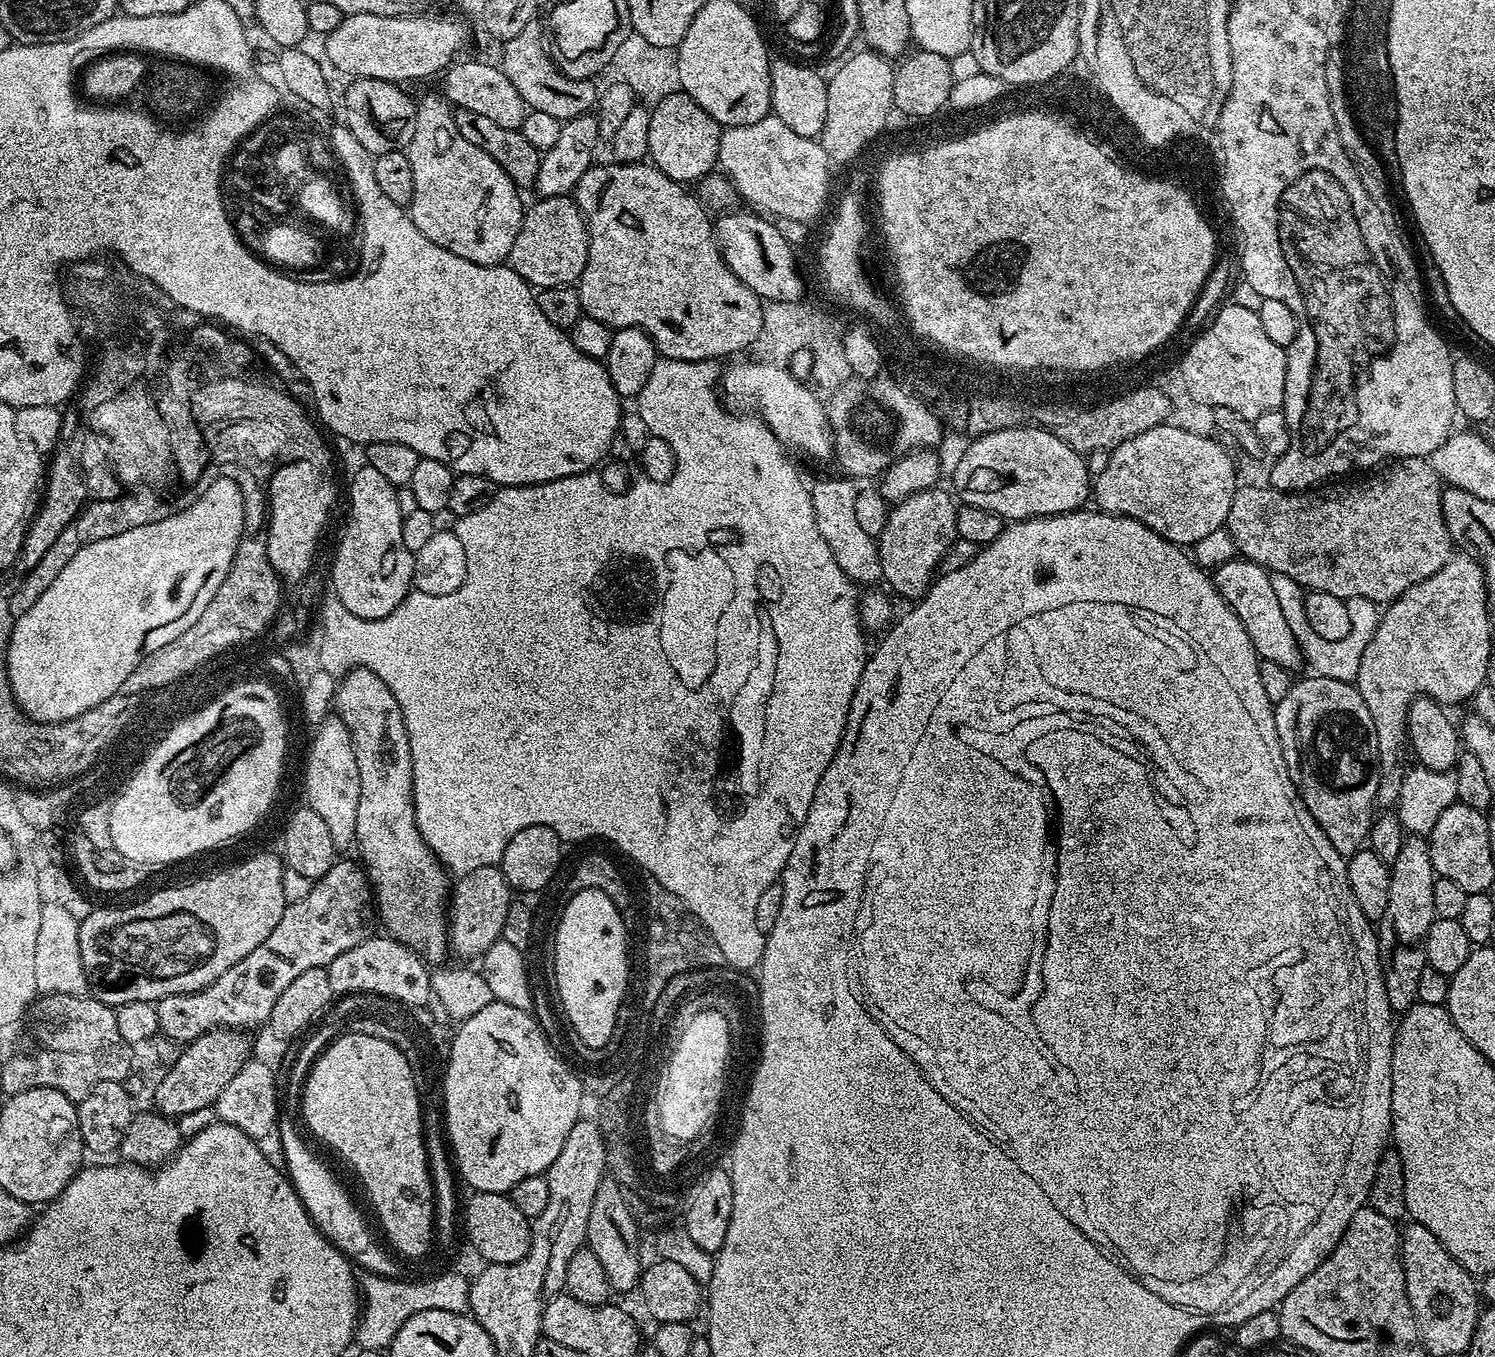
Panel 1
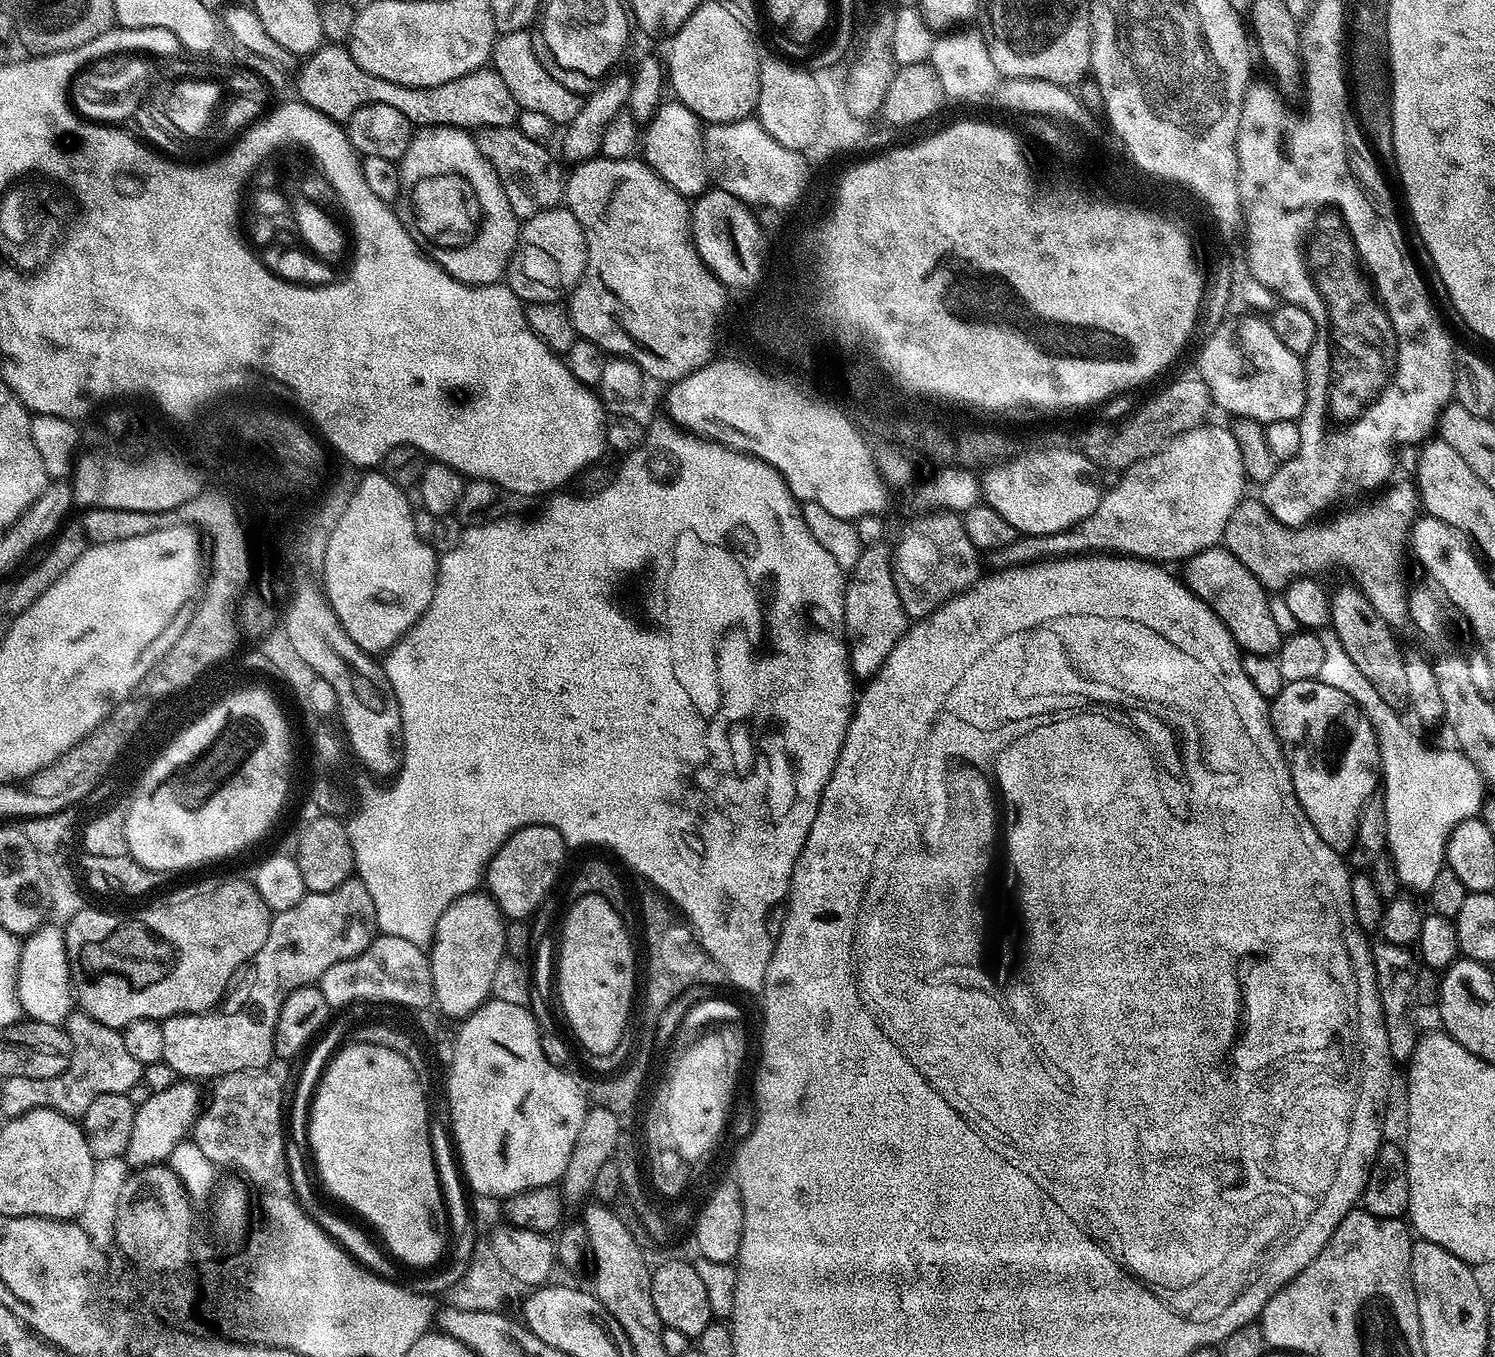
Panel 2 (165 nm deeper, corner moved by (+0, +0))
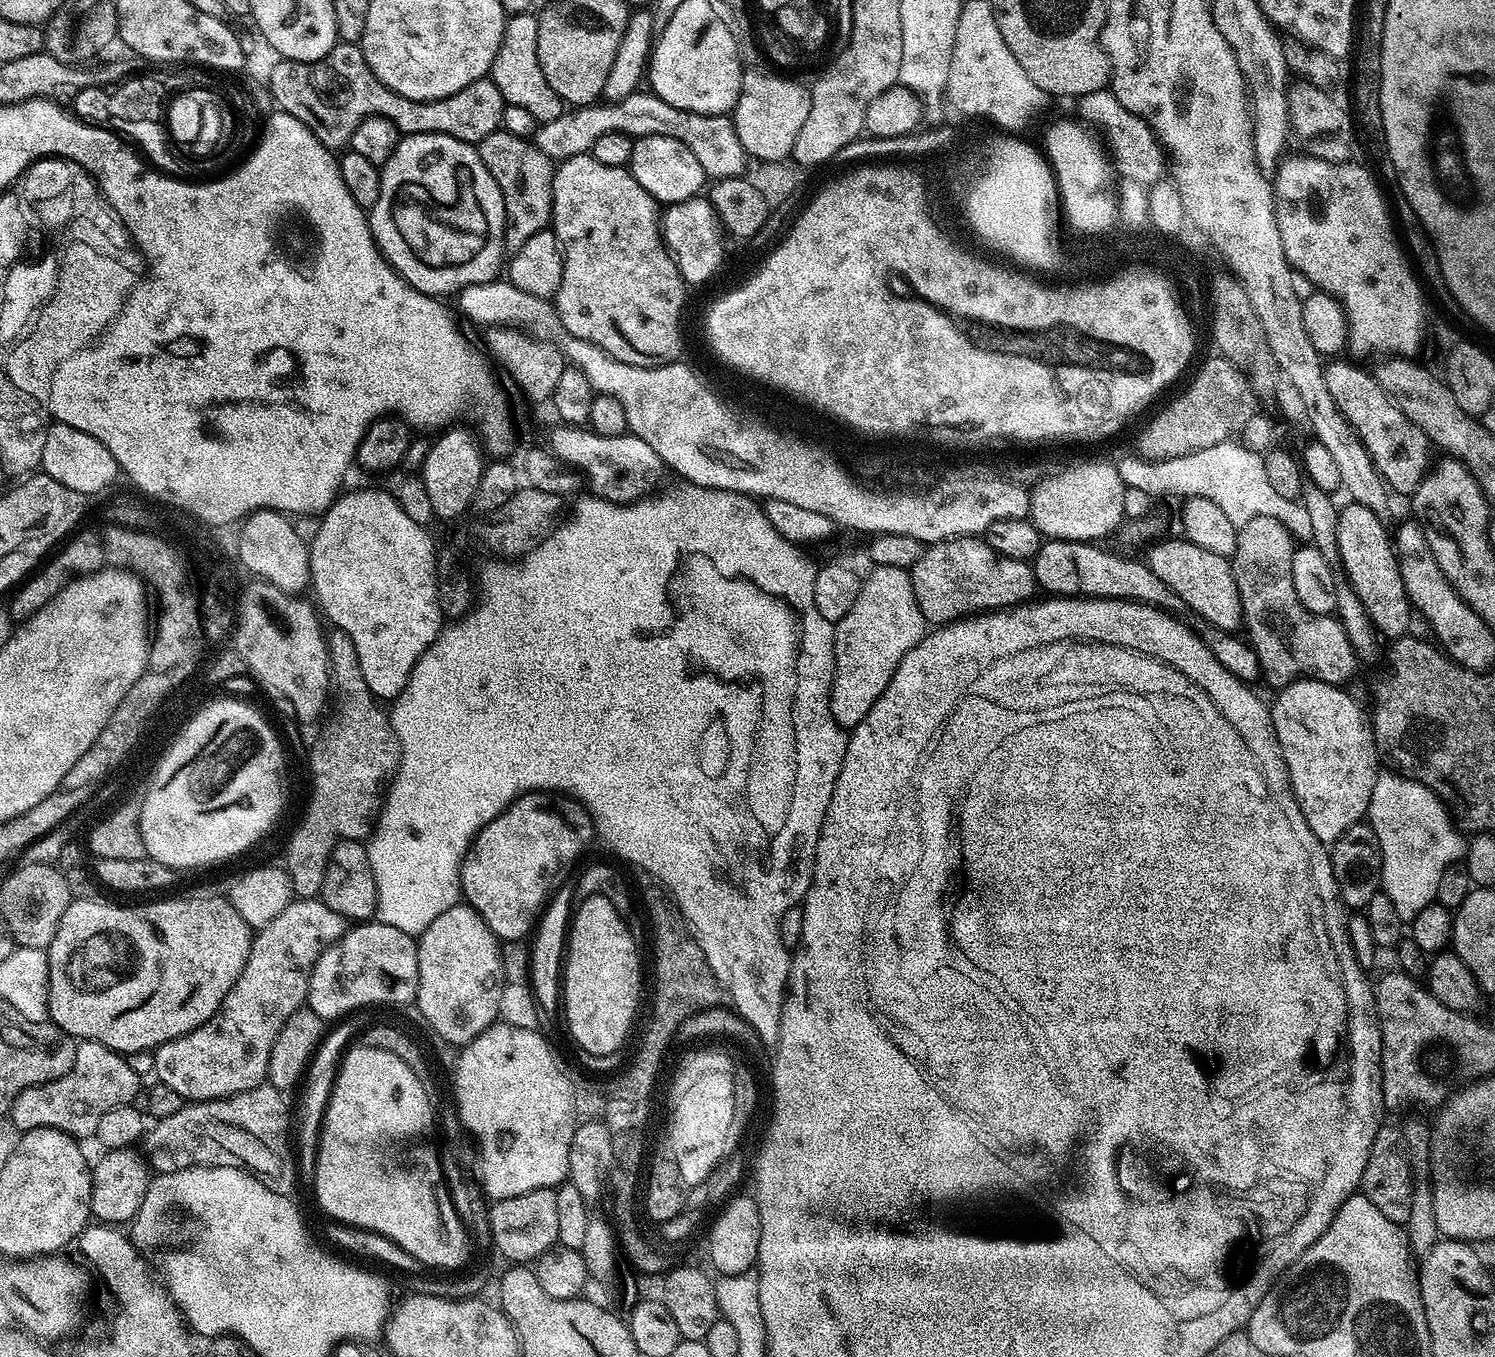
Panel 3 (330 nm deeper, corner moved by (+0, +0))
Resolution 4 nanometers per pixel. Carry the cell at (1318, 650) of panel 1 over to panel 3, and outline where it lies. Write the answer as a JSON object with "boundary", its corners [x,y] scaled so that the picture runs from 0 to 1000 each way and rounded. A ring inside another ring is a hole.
{"boundary":[[[928,568],[921,571],[914,604],[922,615],[924,656],[932,665],[935,676],[944,679],[959,665],[965,644],[980,630],[981,619],[977,617],[977,611],[973,606],[969,593],[961,584],[936,568]]]}

